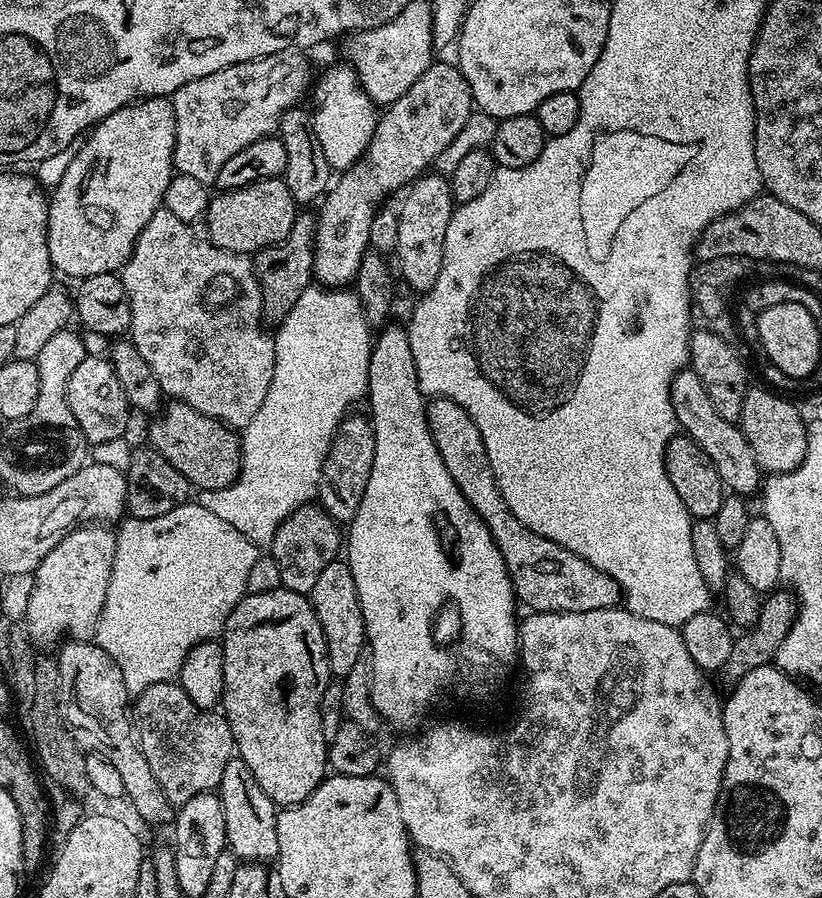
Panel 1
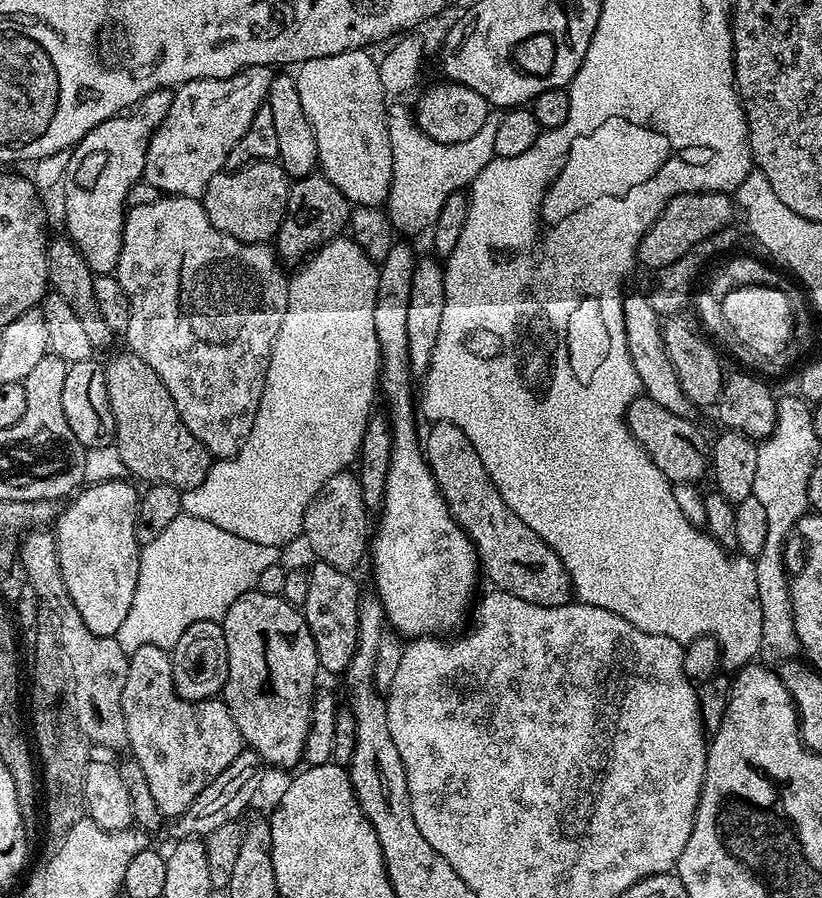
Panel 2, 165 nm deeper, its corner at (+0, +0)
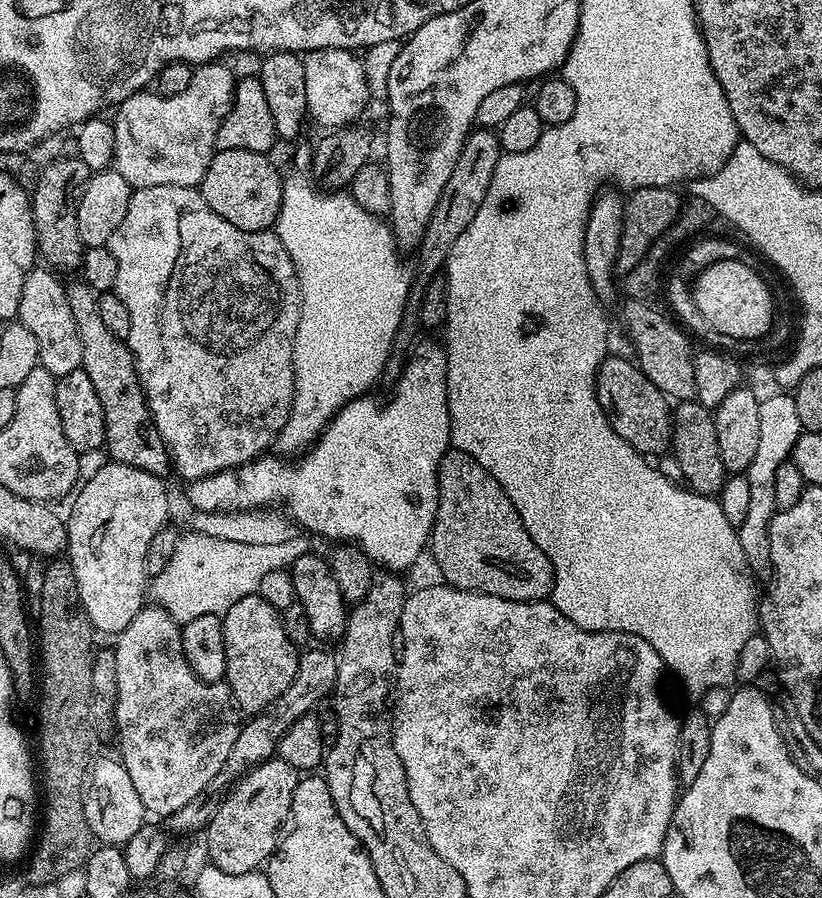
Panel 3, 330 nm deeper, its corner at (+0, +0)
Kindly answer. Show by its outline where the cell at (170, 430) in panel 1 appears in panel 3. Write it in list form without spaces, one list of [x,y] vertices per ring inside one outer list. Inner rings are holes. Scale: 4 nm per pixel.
[[[72,278],[64,284],[66,298],[70,302],[70,314],[74,317],[74,326],[78,326],[78,338],[82,342],[82,367],[90,374],[90,382],[98,394],[98,402],[102,402],[102,414],[106,422],[106,452],[117,464],[134,466],[138,470],[146,470],[161,478],[170,472],[170,453],[164,445],[162,434],[156,428],[152,411],[148,409],[148,401],[144,398],[144,387],[140,384],[140,376],[136,373],[136,363],[132,352],[125,341],[104,325],[98,311],[98,295],[83,278]]]

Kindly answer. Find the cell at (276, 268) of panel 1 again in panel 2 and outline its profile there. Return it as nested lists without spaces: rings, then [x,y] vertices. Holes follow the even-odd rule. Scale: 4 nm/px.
[[[323,174],[299,177],[288,189],[286,214],[274,237],[277,257],[285,265],[292,264],[291,266],[307,260],[316,249],[337,239],[347,229],[352,209],[353,205],[349,204],[342,190],[338,190],[338,186],[334,186],[334,182],[327,180]]]

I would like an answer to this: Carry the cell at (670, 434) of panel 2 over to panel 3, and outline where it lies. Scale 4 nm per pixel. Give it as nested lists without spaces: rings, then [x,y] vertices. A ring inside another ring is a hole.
[[[609,354],[596,372],[596,397],[610,422],[614,434],[625,440],[634,450],[649,458],[656,458],[669,451],[672,442],[672,413],[668,397],[646,378],[640,365],[624,356]]]

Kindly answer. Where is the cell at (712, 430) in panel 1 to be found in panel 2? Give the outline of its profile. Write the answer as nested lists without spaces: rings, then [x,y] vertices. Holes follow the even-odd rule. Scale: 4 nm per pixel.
[[[642,291],[627,293],[624,296],[624,325],[626,326],[626,350],[630,350],[630,362],[634,362],[634,370],[640,379],[641,389],[658,406],[670,410],[670,414],[691,417],[694,405],[682,390],[678,382],[678,374],[674,374],[674,362],[670,362],[670,354],[666,354],[664,330],[661,313],[648,301]]]

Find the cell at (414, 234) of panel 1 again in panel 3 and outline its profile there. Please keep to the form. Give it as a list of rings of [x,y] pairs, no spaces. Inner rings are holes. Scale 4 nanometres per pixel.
[[[422,340],[405,359],[404,371],[396,377],[396,389],[384,408],[380,408],[372,394],[365,394],[359,400],[342,406],[332,415],[332,421],[324,427],[318,439],[297,459],[301,459],[297,464],[287,464],[279,460],[284,459],[279,455],[264,454],[239,468],[228,468],[191,481],[187,488],[193,509],[196,512],[238,512],[258,510],[263,506],[282,506],[305,533],[358,546],[373,565],[389,572],[403,573],[403,568],[410,567],[423,552],[425,555],[429,547],[438,510],[438,466],[452,442],[448,353],[443,343]]]

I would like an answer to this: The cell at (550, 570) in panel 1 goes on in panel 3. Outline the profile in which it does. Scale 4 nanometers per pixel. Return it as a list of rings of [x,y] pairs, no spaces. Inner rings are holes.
[[[449,450],[438,466],[438,510],[430,537],[430,556],[431,552],[433,558],[436,559],[437,570],[444,575],[441,576],[443,583],[453,588],[461,588],[467,592],[481,592],[507,600],[544,600],[552,590],[550,558],[546,558],[546,554],[542,554],[542,550],[538,550],[538,542],[534,542],[534,538],[530,538],[526,526],[522,526],[522,518],[518,518],[518,510],[514,510],[514,502],[510,502],[510,498],[506,498],[506,490],[502,490],[502,486],[498,486],[498,482],[494,482],[494,478],[490,474],[486,474],[486,470],[482,470],[482,466],[478,466],[478,462],[474,462],[474,458],[470,458],[470,454],[465,452]]]

